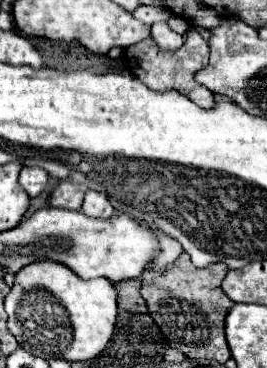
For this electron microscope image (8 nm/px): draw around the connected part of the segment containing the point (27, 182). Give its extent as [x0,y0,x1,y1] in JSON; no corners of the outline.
[19,167,47,197]

